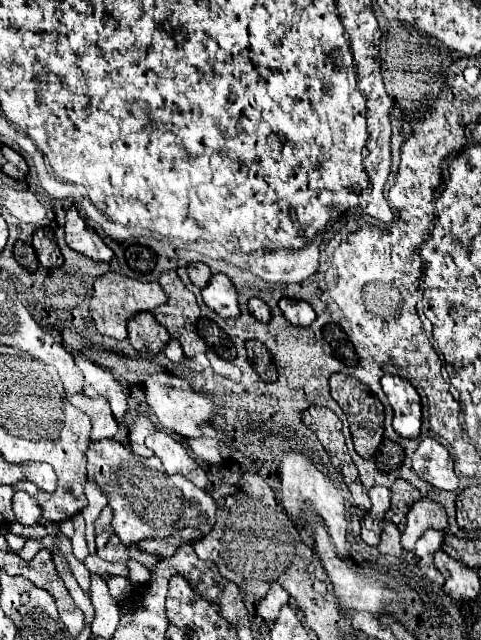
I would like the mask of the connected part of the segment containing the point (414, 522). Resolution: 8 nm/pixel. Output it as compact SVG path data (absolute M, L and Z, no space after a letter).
M431 499L417 501L407 513L407 525L401 535L401 547L405 551L413 551L417 539L425 533L425 529L439 529L439 531L447 529L445 509Z

